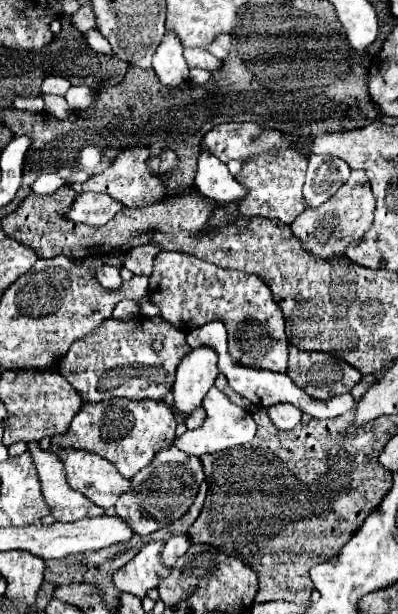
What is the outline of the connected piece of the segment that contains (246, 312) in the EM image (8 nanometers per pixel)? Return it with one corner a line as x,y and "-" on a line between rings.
162,250
154,258
154,272
150,278
148,294
160,306
162,318
180,330
186,330
186,326
203,326
211,320
224,322
224,326
228,330
228,350
230,350
234,362
248,366
248,368
286,372
288,338
284,332
284,316
282,316
282,310
276,304
270,288
256,274
248,274
248,272
240,272
240,270
226,270
216,264
208,264
200,258
188,256
184,252
164,252

